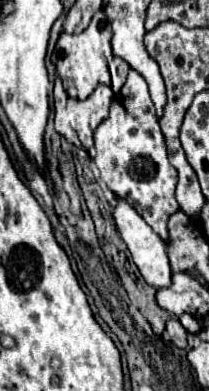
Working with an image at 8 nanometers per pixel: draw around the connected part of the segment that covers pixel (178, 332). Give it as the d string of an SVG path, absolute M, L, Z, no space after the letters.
M170 319L170 321L166 323L166 331L168 331L168 335L170 335L170 339L172 339L172 343L174 343L176 347L184 349L184 347L188 345L188 343L186 343L186 339L188 339L188 331L180 325L178 319Z

